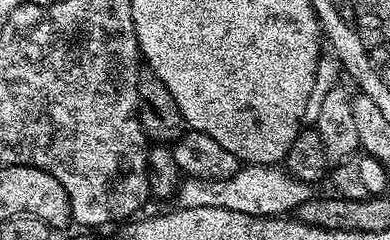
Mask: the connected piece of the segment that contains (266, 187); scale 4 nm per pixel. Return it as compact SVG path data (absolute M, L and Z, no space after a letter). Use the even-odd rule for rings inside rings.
M243 165L231 177L226 177L223 181L196 181L187 179L178 186L177 197L183 201L182 208L189 207L225 207L229 211L241 211L245 215L254 217L277 217L287 215L298 210L301 203L305 203L313 196L312 186L306 185L301 179L292 177L286 168L279 165Z

